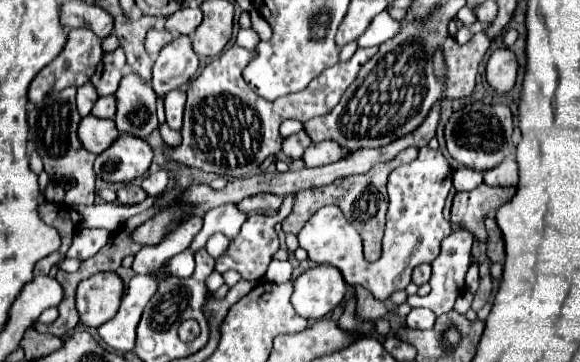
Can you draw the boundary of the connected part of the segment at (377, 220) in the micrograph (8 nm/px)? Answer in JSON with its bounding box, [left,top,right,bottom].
[283,147,417,261]

